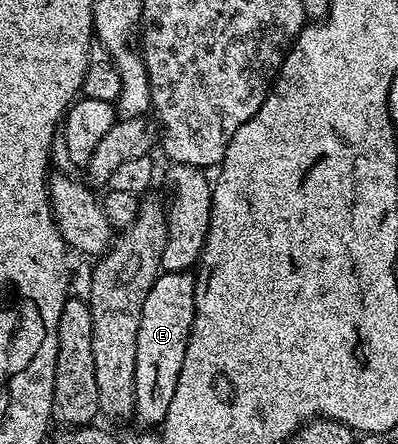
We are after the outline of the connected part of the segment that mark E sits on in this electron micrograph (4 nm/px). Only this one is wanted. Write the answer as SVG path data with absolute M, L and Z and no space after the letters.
M189 271L162 272L147 293L135 347L133 417L141 427L160 426L167 415L167 407L171 407L175 383L179 383L179 371L183 371L183 359L187 355L187 343L197 314L196 295L197 282Z

